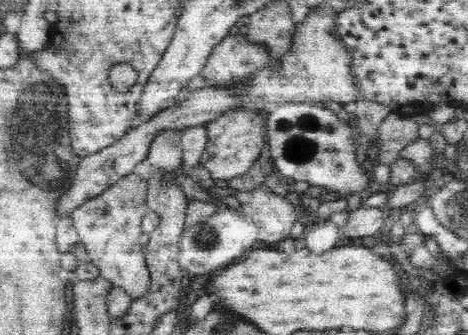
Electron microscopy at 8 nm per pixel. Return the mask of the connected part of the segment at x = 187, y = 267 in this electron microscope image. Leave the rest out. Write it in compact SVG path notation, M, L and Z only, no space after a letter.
M219 209L205 221L198 222L182 233L178 262L187 277L216 273L243 259L258 241L258 237L257 227L238 209Z

